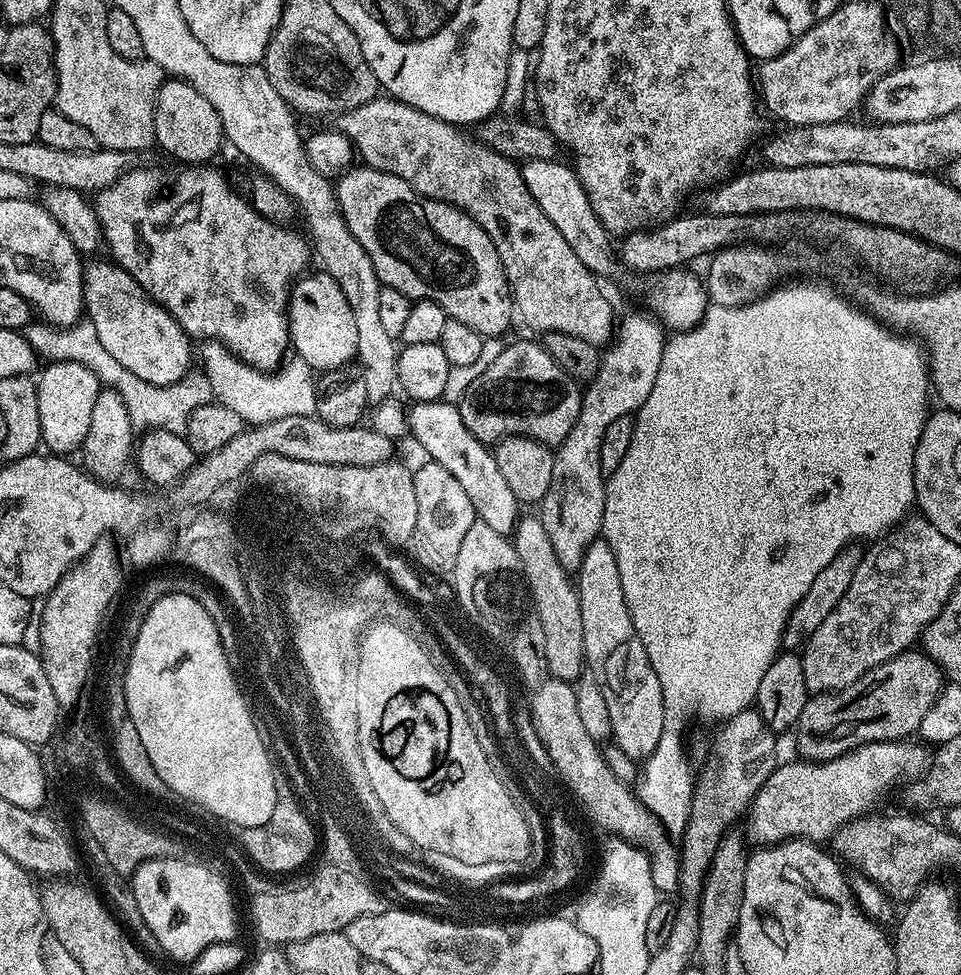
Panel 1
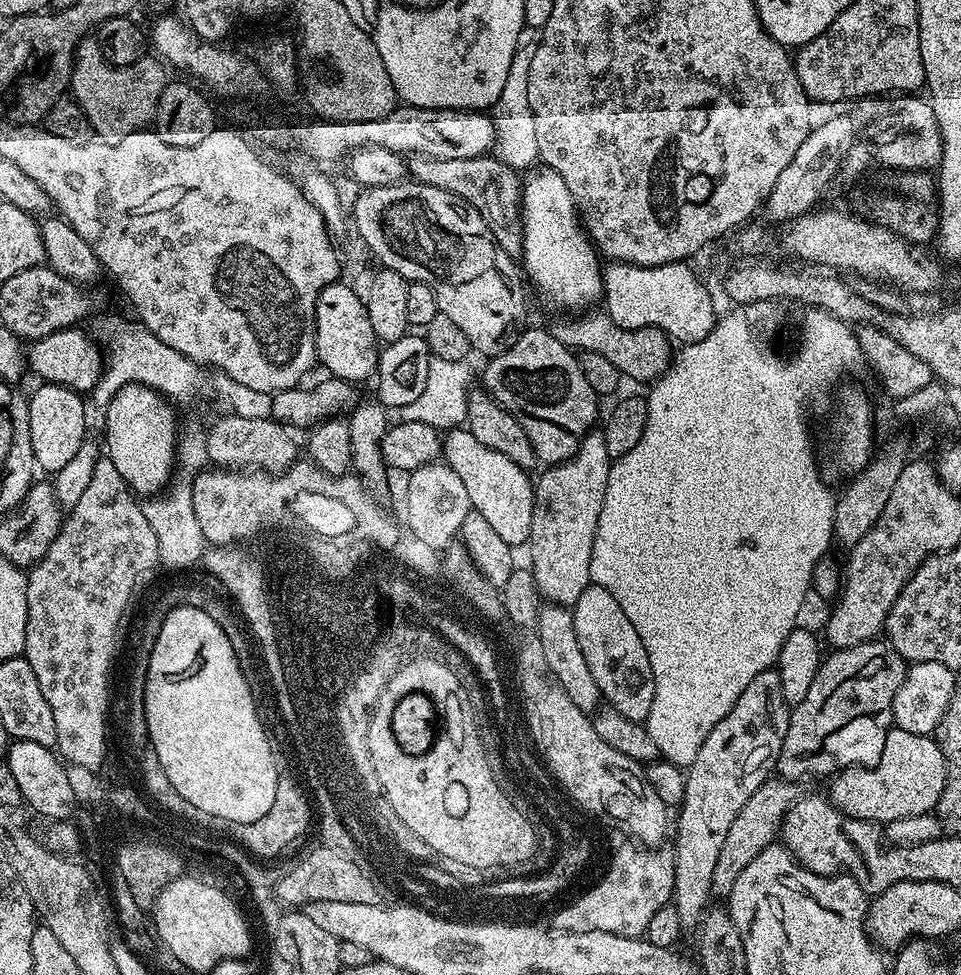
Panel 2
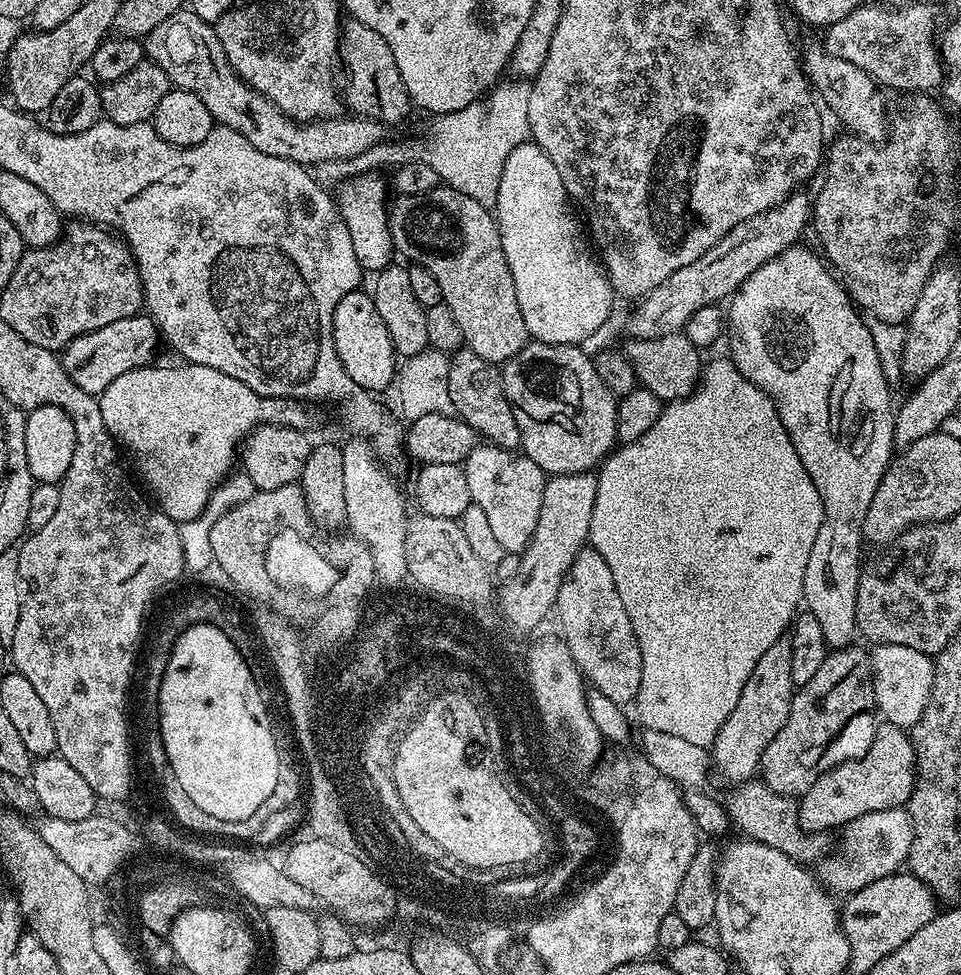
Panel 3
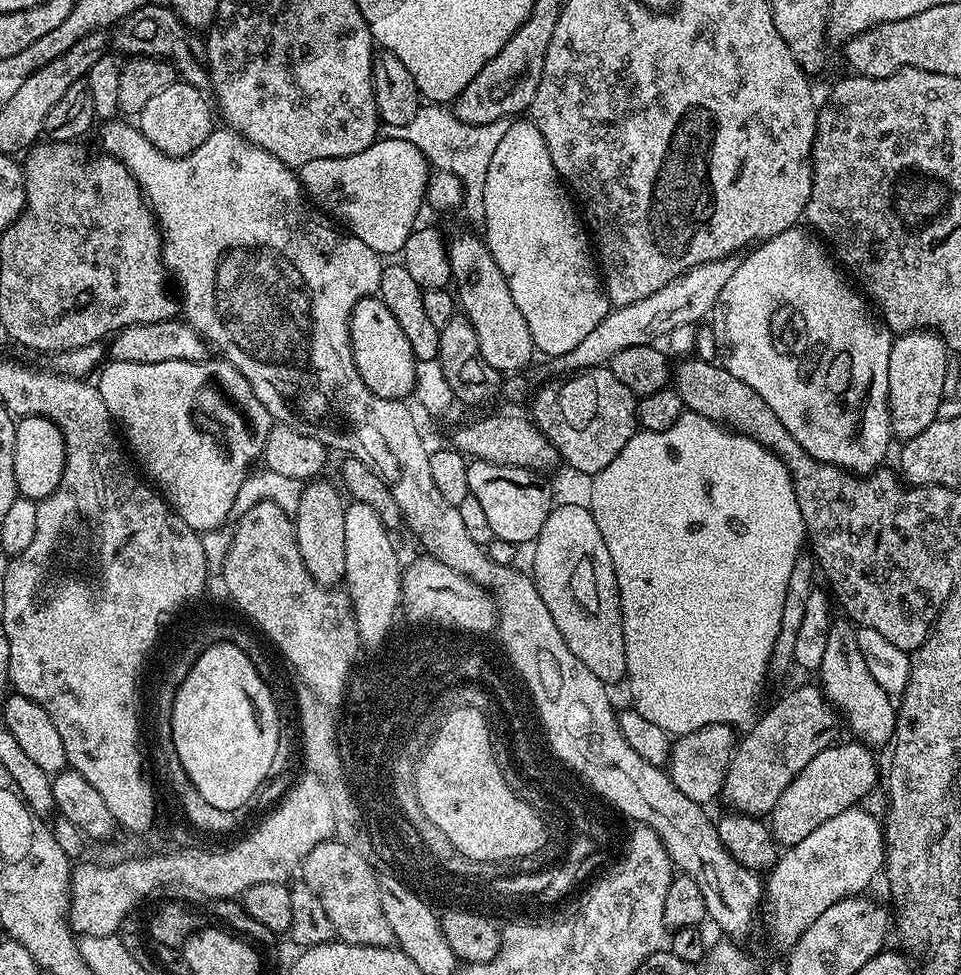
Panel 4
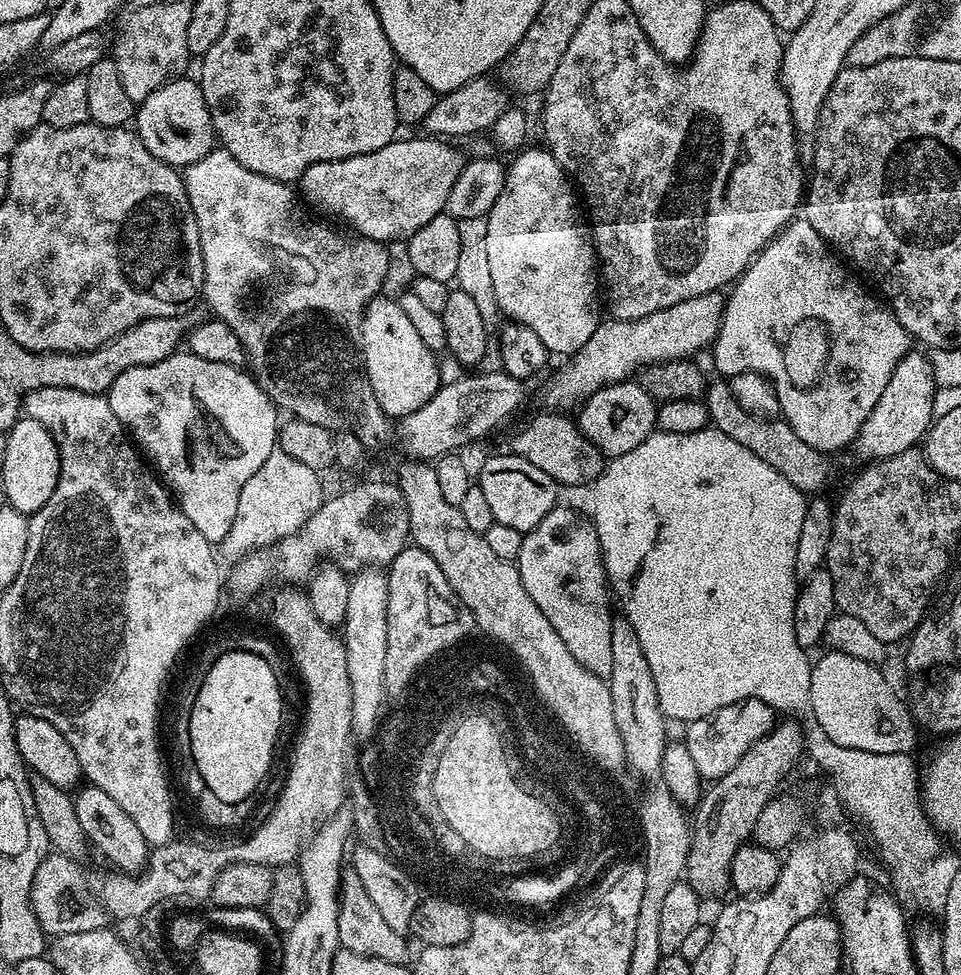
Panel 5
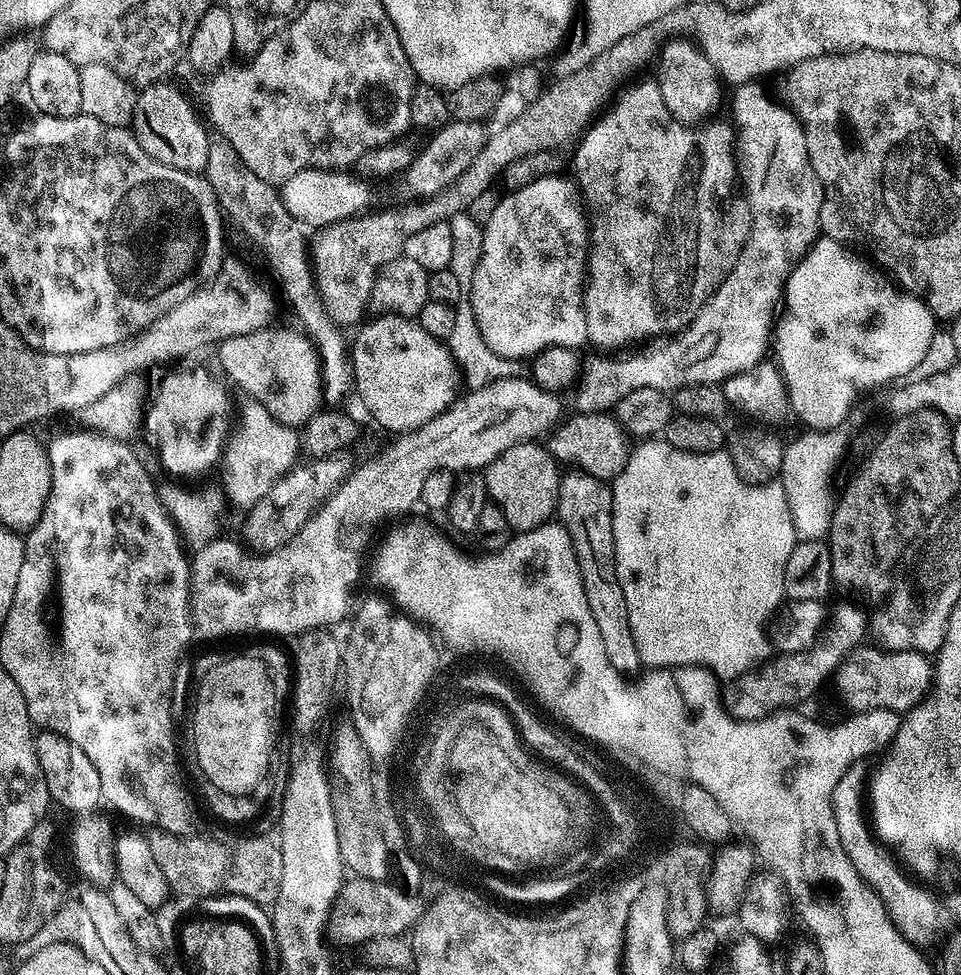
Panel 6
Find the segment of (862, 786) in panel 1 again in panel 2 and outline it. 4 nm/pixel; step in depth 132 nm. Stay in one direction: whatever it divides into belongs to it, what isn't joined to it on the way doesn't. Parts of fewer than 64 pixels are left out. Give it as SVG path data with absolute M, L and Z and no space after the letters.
M769 778L765 780L754 794L750 794L750 802L738 810L738 818L726 830L726 842L722 842L722 850L718 850L718 862L714 866L714 878L712 879L712 892L727 894L732 891L732 883L738 878L738 874L751 862L752 857L769 847L777 839L778 826L783 822L784 816L792 808L798 799L797 785L783 778Z

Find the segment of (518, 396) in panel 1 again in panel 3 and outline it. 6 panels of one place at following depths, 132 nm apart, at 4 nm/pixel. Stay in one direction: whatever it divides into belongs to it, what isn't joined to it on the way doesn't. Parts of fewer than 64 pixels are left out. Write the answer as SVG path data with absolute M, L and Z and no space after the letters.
M529 342L525 348L519 352L514 358L510 358L499 369L500 381L504 387L506 398L510 402L510 406L514 410L514 422L518 422L518 430L520 431L520 448L523 455L530 458L530 462L534 462L549 477L565 476L566 474L578 474L579 472L591 472L597 467L617 447L616 438L616 406L618 398L606 386L606 382L602 382L602 378L598 378L598 370L591 355L584 353L583 347L575 344L542 344L539 342Z

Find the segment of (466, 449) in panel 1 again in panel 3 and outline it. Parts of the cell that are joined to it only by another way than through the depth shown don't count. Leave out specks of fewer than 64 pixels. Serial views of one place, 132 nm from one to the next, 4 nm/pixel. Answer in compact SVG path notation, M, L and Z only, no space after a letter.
M487 442L473 448L462 467L470 486L470 498L486 514L498 543L505 552L523 552L538 526L538 510L542 510L546 474L519 451L498 448Z

